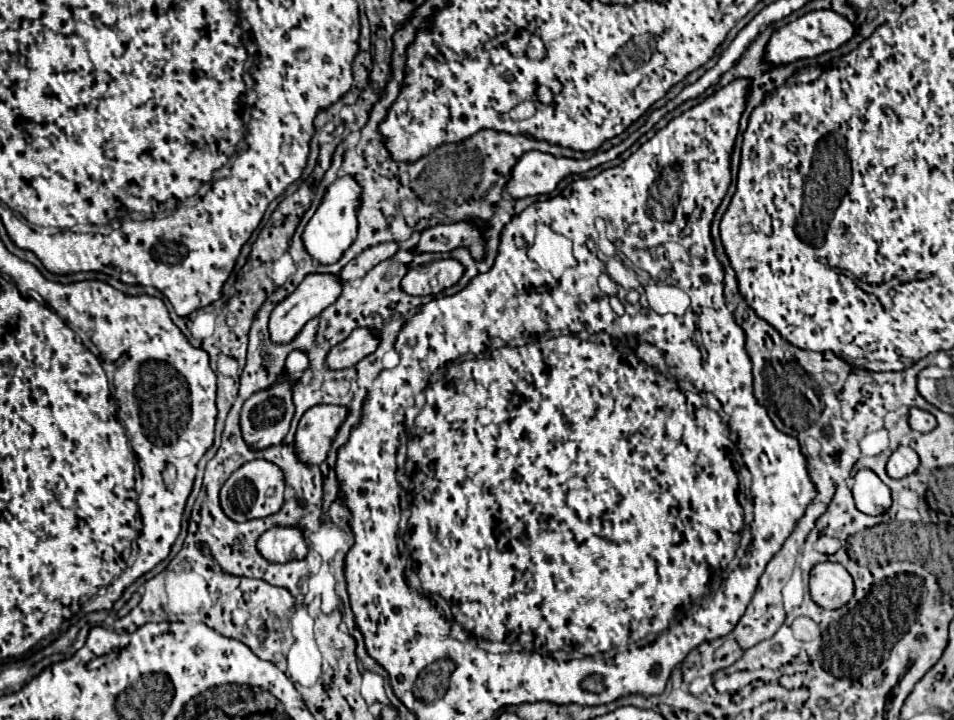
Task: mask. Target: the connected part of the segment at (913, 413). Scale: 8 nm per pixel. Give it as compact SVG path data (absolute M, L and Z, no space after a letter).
M911 408L909 410L909 426L917 432L929 432L937 426L935 422L935 416L925 412L925 410L919 410L919 408Z

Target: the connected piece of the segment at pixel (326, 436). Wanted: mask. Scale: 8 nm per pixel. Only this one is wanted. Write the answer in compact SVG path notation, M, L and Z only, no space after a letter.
M321 404L309 408L303 414L295 434L297 456L311 466L319 466L327 458L331 444L347 416L349 412L345 412L341 406Z

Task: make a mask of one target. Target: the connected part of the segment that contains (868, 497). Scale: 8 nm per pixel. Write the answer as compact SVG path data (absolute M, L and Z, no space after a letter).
M859 470L853 478L853 498L861 512L877 516L891 506L891 492L871 470Z

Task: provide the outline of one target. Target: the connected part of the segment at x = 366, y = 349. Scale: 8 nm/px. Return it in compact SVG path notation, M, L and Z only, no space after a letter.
M355 328L345 342L337 344L327 354L327 364L335 370L351 368L365 356L373 354L377 350L377 344L381 344L381 338L373 332L369 332L369 328Z

